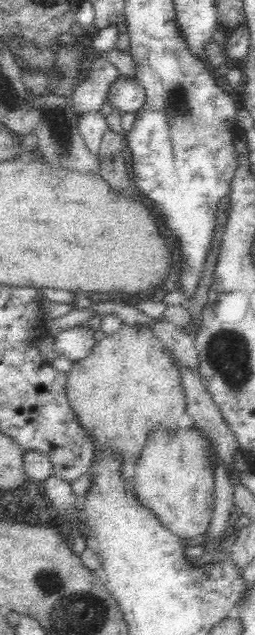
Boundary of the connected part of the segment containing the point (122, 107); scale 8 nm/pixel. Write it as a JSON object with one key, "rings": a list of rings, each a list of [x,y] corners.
{"rings":[[[121,76],[111,85],[106,99],[119,113],[123,114],[139,111],[146,97],[145,90],[139,81]]]}

